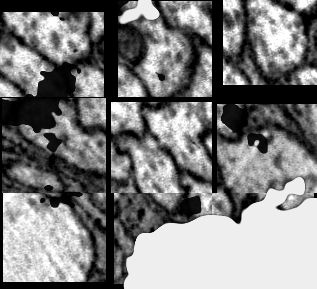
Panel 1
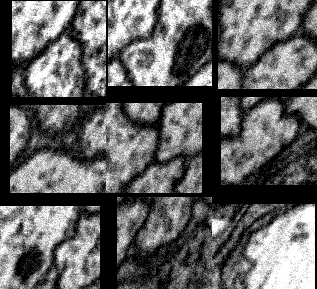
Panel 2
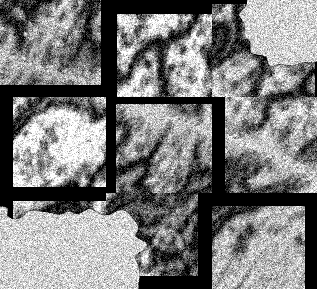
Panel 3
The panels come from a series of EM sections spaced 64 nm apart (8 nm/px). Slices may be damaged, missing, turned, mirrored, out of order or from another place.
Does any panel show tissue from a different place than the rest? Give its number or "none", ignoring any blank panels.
none

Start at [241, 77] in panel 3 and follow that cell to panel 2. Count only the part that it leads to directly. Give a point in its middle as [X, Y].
[191, 124]

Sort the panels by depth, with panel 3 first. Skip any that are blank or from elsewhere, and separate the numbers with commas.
3, 1, 2

